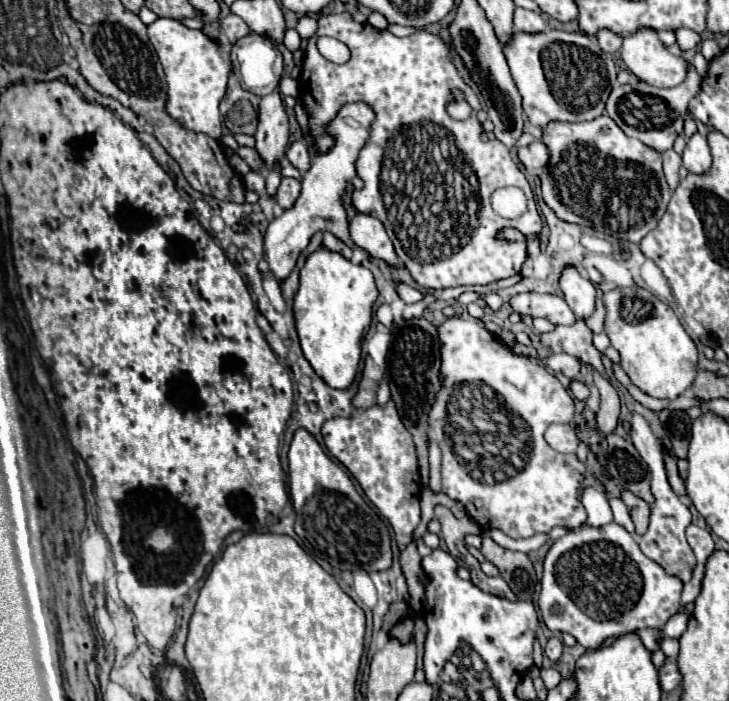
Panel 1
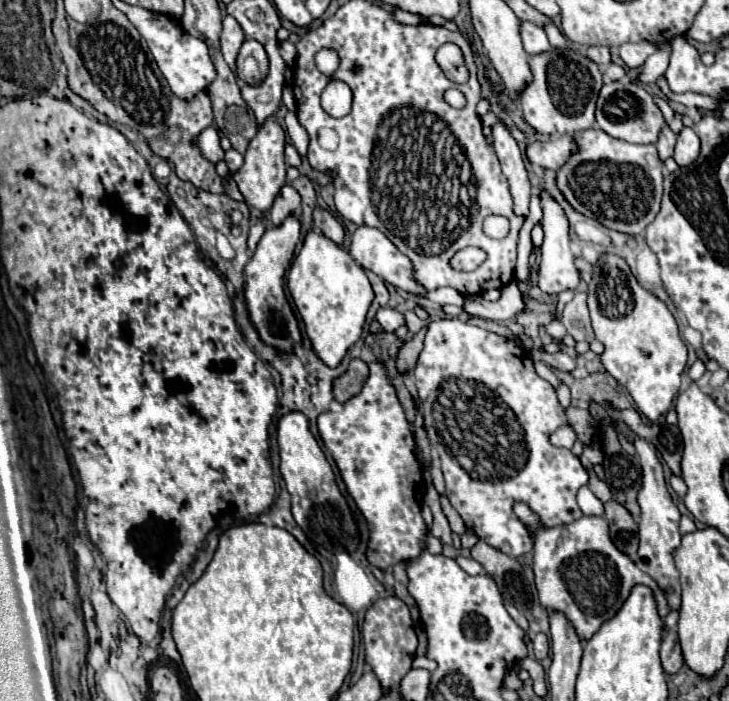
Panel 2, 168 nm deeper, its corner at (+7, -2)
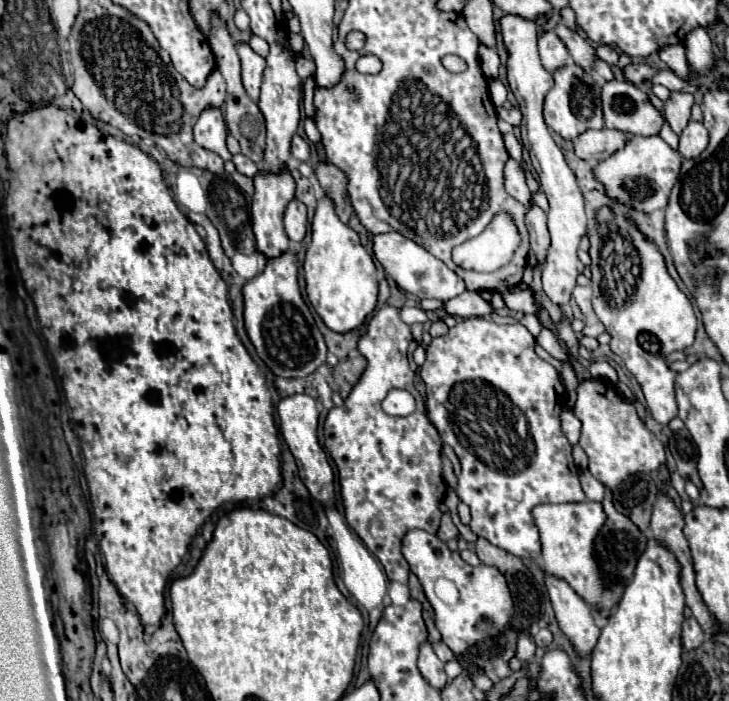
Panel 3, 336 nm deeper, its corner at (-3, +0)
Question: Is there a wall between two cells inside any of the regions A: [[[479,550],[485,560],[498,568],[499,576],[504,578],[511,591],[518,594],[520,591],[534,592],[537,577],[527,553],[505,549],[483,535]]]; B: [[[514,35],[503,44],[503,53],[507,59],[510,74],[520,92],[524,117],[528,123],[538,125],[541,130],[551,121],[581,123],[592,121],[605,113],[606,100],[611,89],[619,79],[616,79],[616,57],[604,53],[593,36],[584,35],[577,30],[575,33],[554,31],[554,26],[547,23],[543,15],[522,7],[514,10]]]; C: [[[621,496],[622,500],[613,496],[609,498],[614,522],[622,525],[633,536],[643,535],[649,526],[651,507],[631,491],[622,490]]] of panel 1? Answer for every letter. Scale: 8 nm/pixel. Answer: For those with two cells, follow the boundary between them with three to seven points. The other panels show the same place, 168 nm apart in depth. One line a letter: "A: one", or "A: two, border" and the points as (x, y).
A: one
B: two, border (551, 26), (542, 32), (515, 32)
C: two, border (622, 500), (627, 508), (635, 535)

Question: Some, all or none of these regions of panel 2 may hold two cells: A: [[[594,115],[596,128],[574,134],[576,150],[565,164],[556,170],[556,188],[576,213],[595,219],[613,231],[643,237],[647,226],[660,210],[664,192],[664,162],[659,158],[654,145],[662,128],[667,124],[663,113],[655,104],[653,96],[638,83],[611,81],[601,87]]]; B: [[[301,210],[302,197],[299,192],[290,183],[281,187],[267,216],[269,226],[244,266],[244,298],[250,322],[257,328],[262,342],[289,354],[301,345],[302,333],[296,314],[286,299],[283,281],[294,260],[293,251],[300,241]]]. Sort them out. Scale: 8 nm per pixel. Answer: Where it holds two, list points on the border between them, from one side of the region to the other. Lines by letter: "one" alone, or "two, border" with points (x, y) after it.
A: two, border (597, 127), (600, 127), (614, 138), (621, 138), (633, 143), (653, 144)
B: two, border (298, 215), (291, 213), (279, 224), (269, 225)

